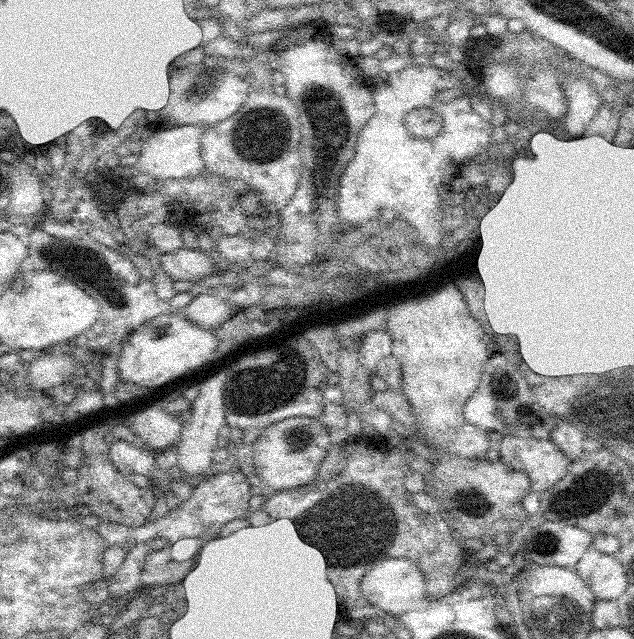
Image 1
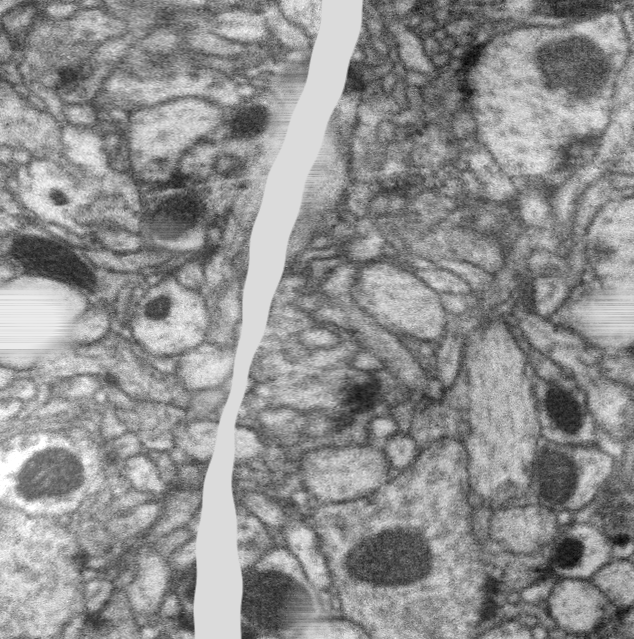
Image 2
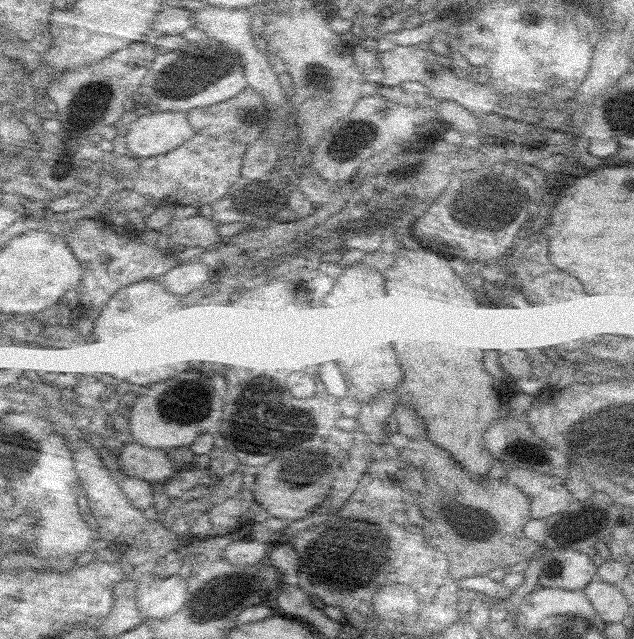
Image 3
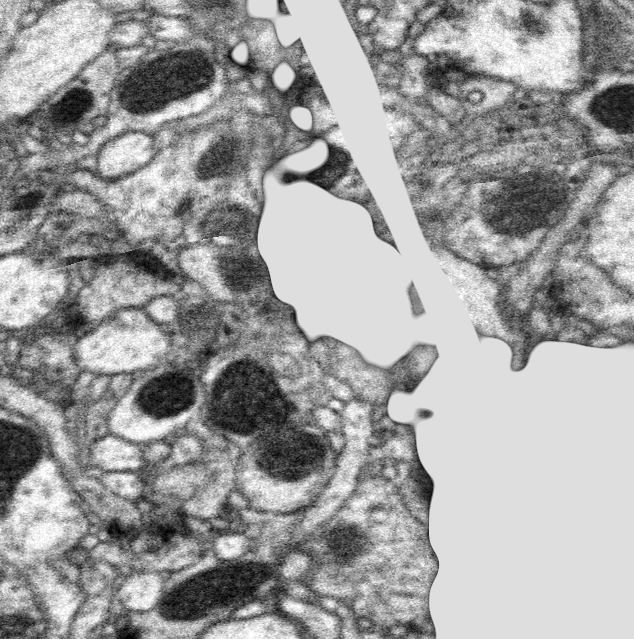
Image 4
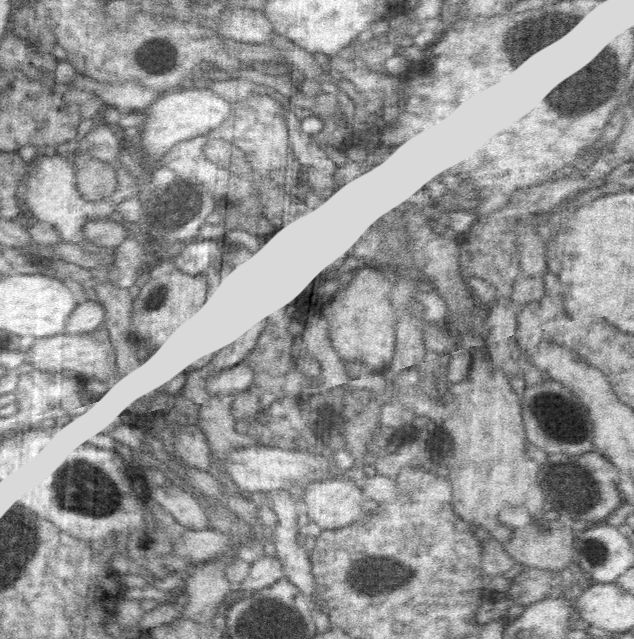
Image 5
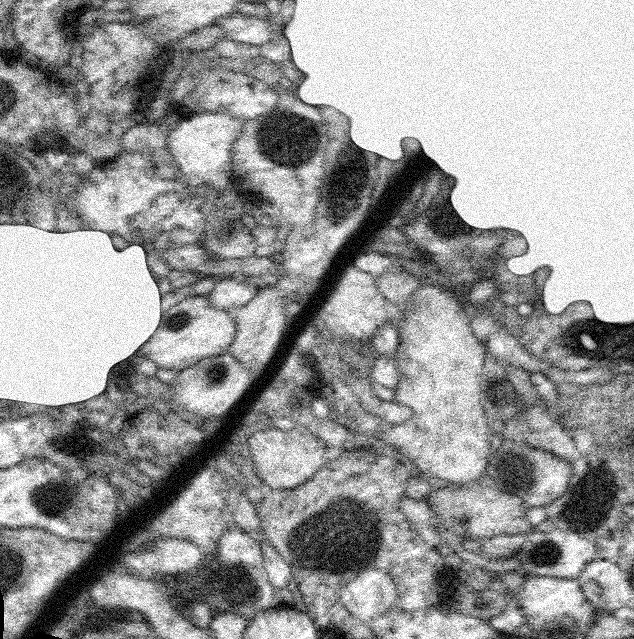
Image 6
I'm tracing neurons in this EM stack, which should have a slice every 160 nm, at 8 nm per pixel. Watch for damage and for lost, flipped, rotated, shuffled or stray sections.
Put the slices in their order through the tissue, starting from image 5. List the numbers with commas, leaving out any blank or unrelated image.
5, 2, 6, 1, 3, 4

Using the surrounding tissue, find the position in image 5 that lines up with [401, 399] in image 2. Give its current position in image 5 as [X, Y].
[369, 432]

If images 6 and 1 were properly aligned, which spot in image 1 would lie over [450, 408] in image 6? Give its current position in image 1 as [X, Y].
[454, 395]

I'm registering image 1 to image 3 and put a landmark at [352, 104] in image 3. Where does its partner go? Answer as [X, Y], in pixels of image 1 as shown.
[358, 129]

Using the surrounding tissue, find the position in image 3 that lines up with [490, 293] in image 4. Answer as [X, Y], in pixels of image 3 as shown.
[456, 284]

